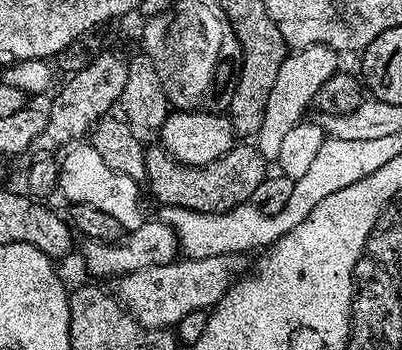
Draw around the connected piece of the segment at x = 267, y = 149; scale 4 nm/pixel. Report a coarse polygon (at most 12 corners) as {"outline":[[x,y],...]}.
{"outline":[[327,45],[287,52],[256,138],[277,159],[288,131],[339,72]]}

